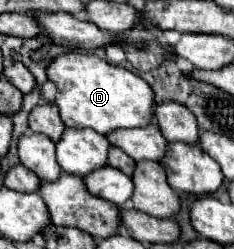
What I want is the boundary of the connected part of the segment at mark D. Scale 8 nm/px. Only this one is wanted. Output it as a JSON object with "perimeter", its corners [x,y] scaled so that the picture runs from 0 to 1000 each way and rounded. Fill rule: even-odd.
{"perimeter":[[[299,209],[222,233],[197,297],[248,353],[231,418],[291,514],[393,514],[419,538],[462,538],[496,514],[624,506],[650,482],[658,378],[641,345],[521,265],[470,257],[402,217]]]}

